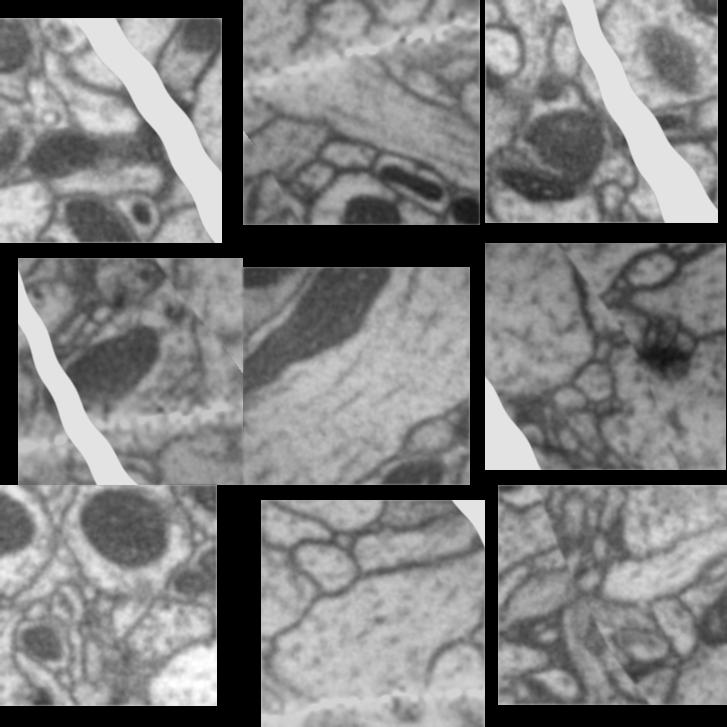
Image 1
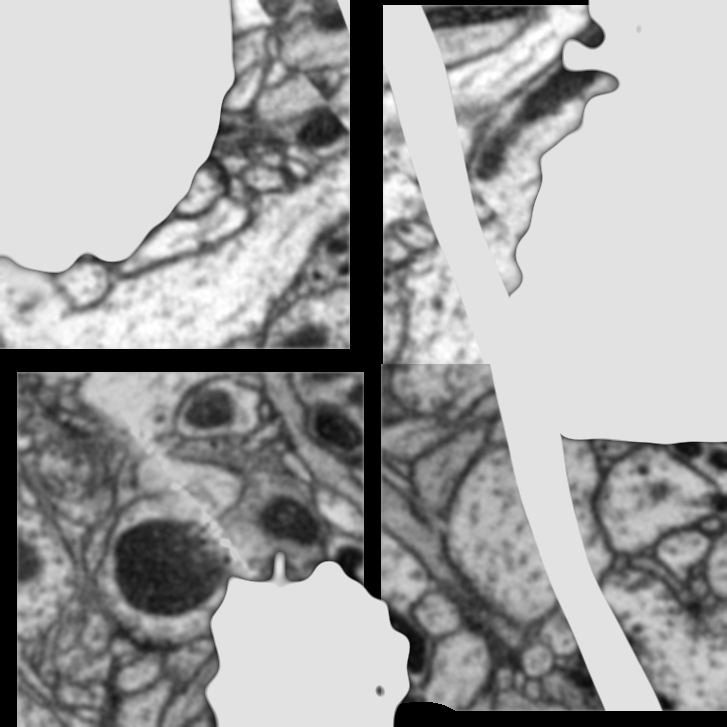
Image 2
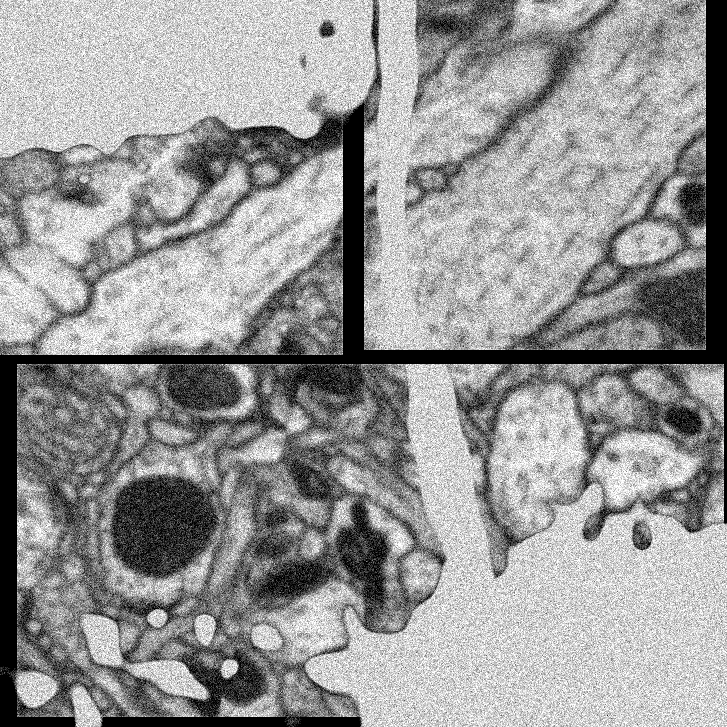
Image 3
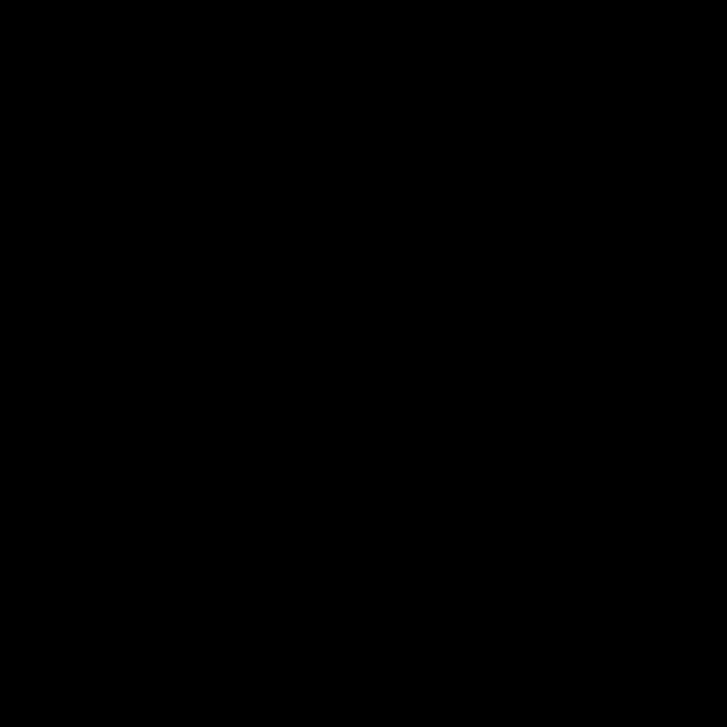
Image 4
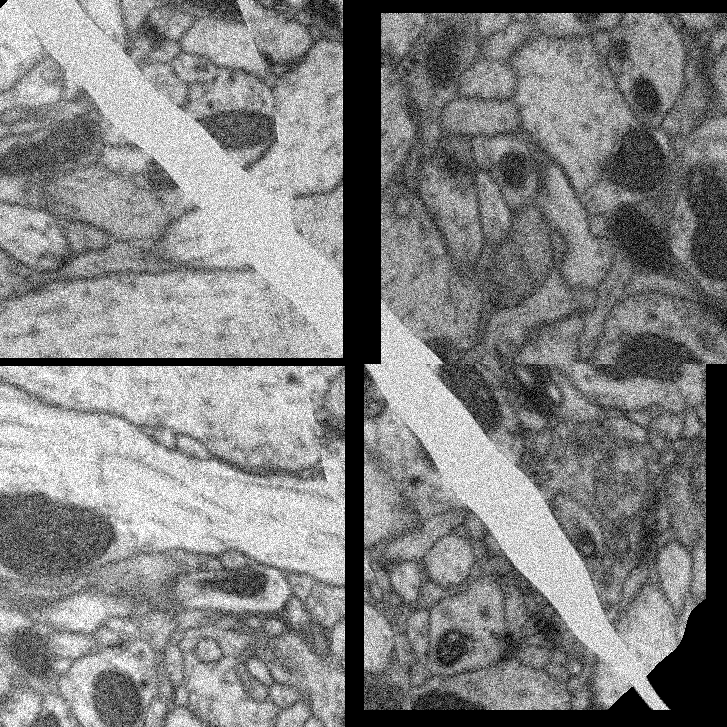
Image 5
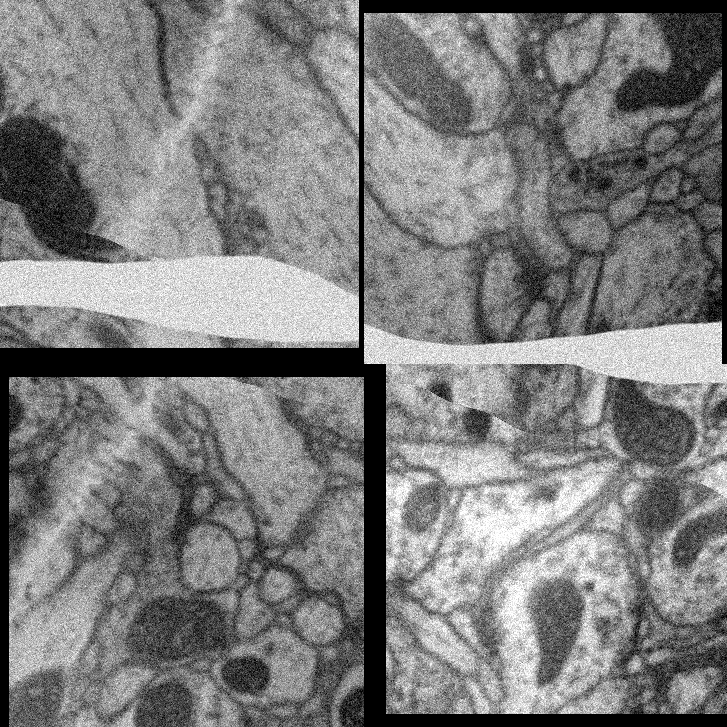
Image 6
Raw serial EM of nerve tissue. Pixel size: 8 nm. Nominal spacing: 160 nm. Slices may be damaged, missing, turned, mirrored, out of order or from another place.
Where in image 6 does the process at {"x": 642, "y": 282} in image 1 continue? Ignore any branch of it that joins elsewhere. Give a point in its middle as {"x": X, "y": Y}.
{"x": 574, "y": 53}

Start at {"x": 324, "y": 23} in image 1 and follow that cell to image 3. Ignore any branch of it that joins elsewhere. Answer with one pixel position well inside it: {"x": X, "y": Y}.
{"x": 646, "y": 243}

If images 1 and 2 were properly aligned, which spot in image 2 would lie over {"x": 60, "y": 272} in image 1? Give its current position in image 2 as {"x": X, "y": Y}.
{"x": 256, "y": 240}

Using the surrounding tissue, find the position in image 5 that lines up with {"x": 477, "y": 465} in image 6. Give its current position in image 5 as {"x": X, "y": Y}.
{"x": 498, "y": 342}

